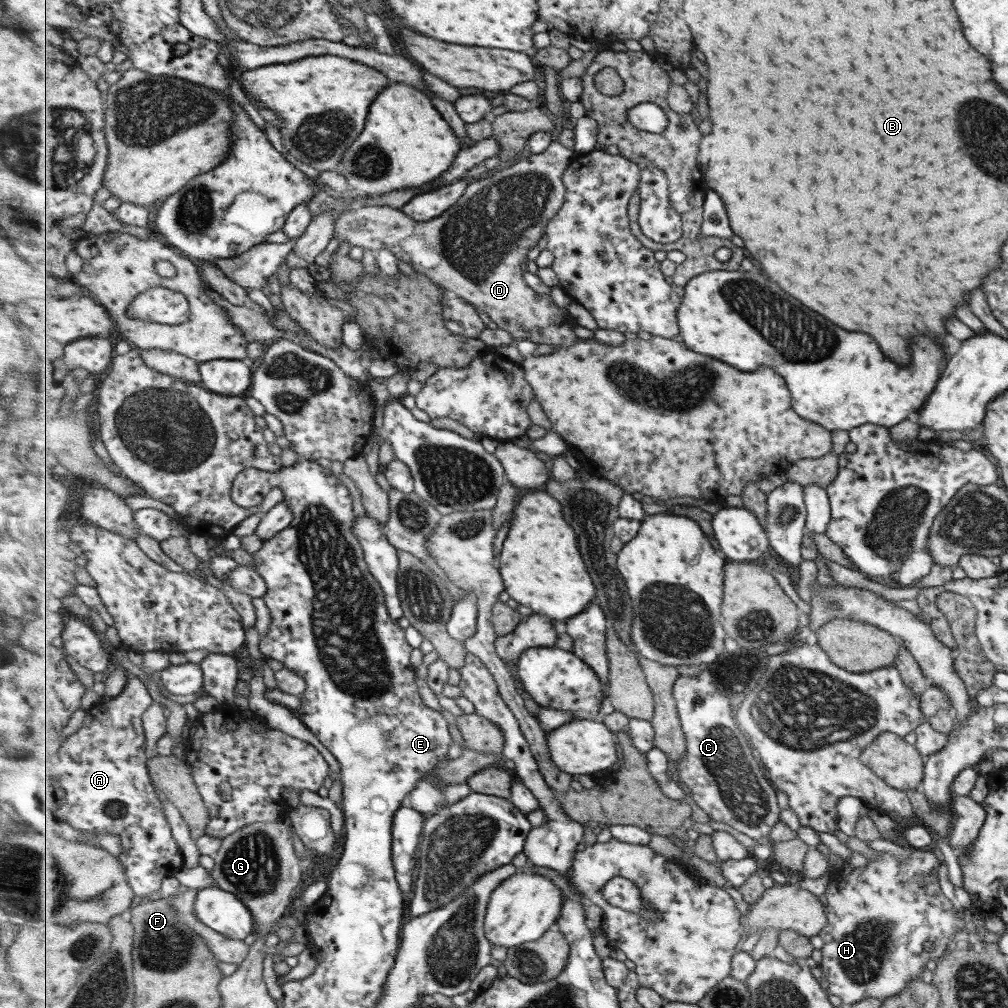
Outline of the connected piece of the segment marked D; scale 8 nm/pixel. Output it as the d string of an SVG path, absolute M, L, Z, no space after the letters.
M553 141L545 152L519 158L508 168L473 182L455 206L433 221L416 221L402 209L387 205L351 208L335 222L335 238L338 242L346 241L364 250L393 250L393 254L411 265L413 270L429 276L443 289L453 291L485 312L499 328L513 335L515 343L530 340L537 344L551 344L556 348L567 343L575 344L580 339L572 336L575 333L570 326L569 314L556 305L553 294L539 294L527 284L521 264L527 259L531 248L535 248L545 236L548 222L558 216L565 204L567 190L563 176L576 153L565 148L561 142Z

